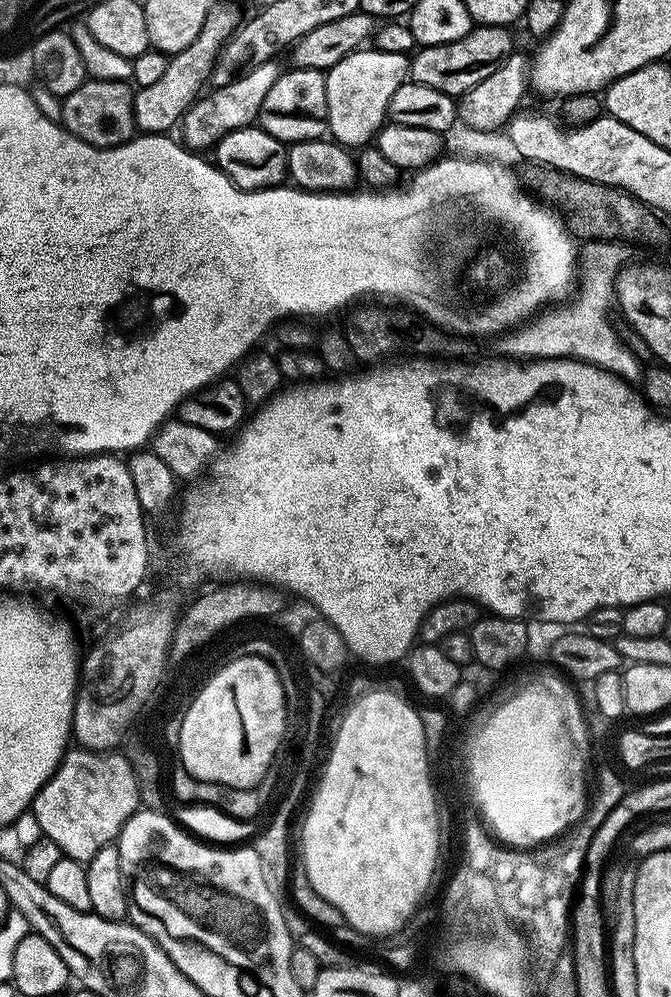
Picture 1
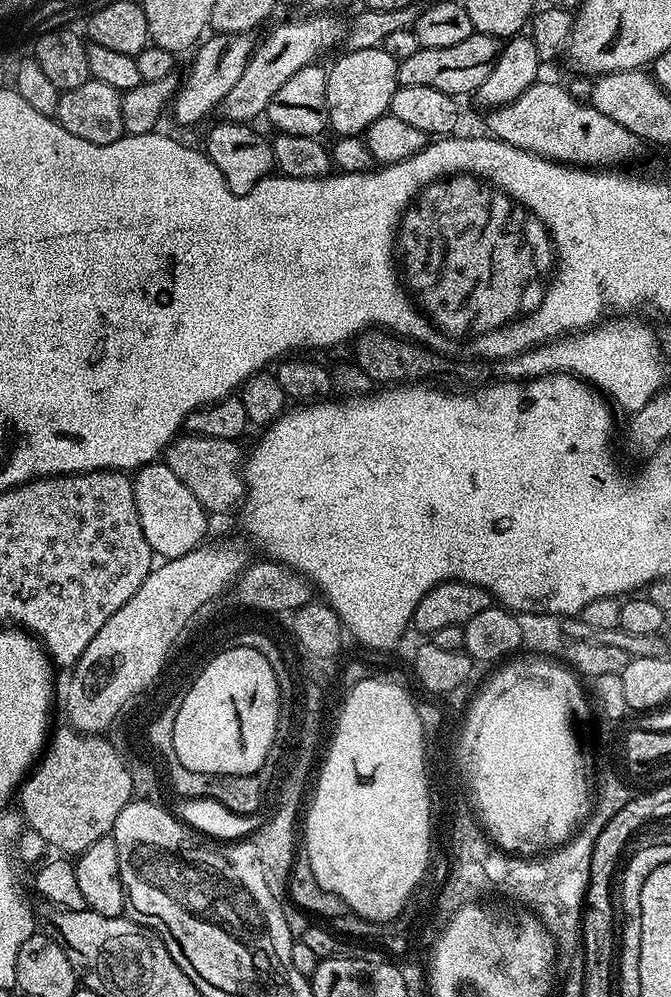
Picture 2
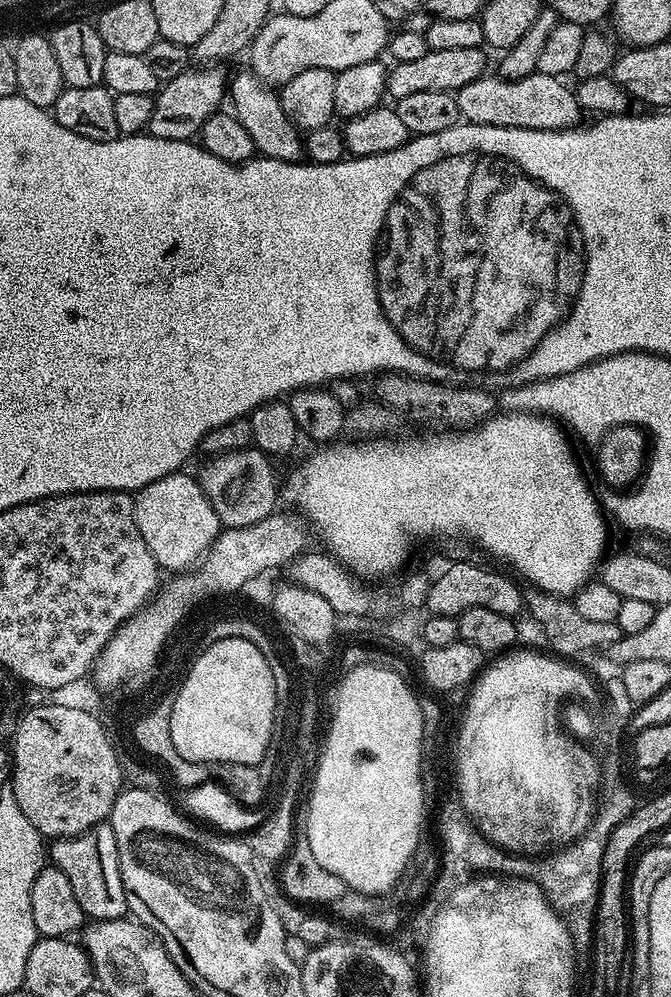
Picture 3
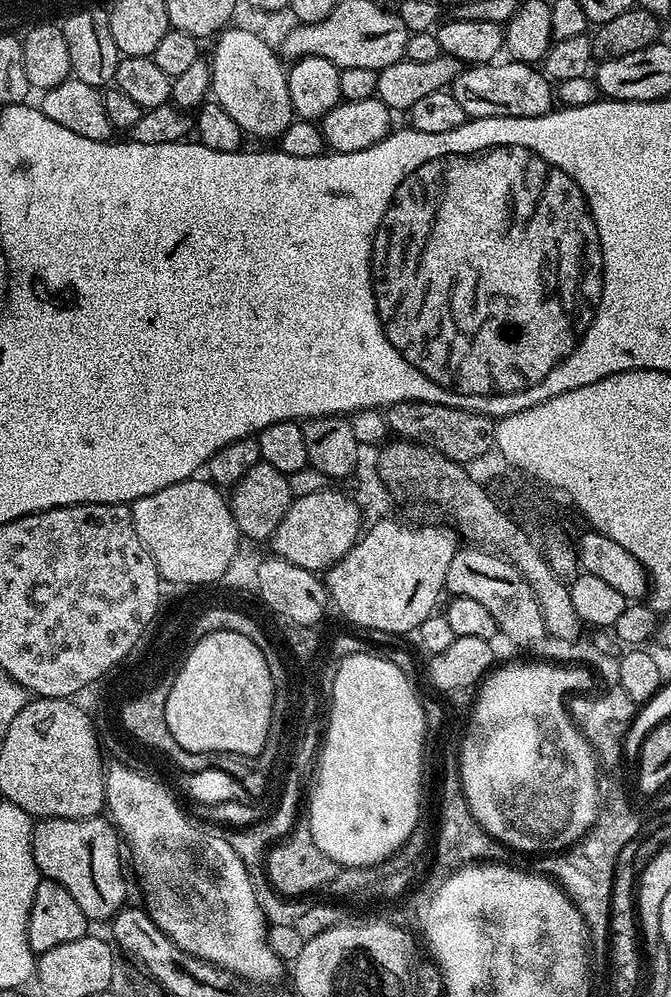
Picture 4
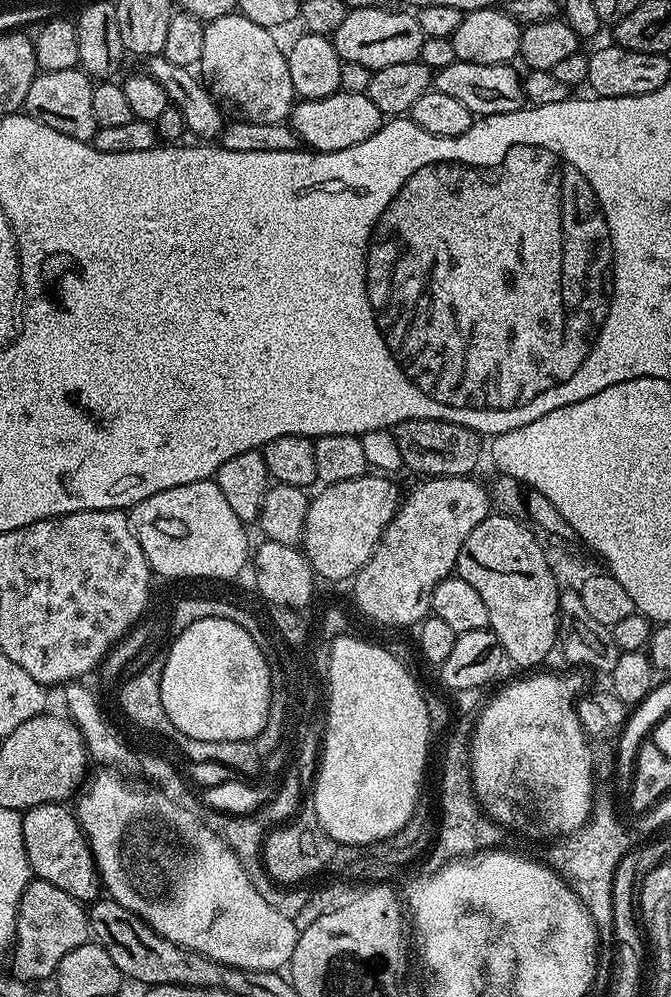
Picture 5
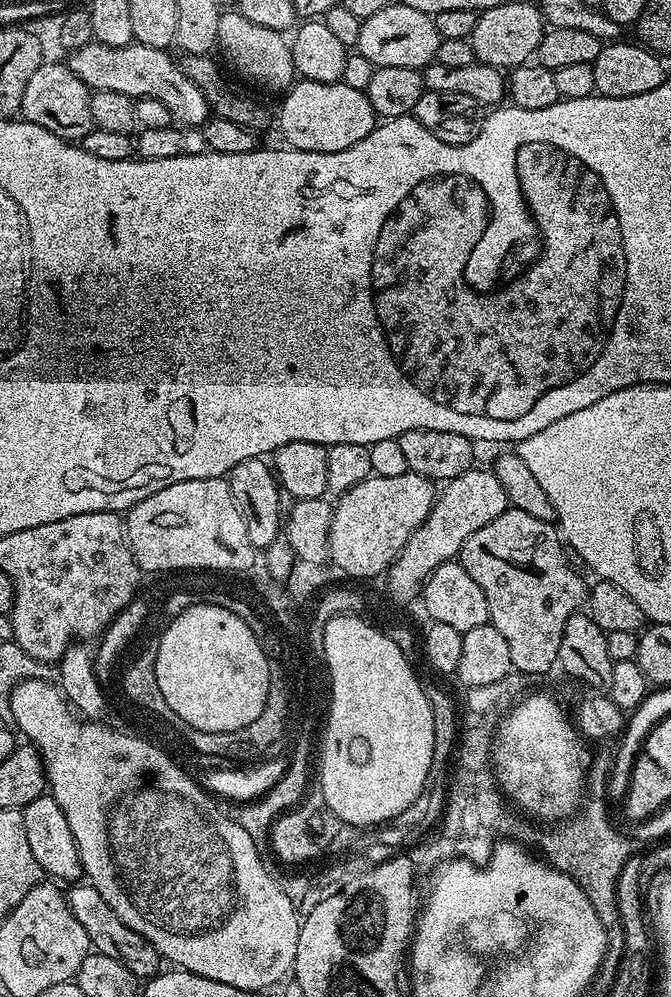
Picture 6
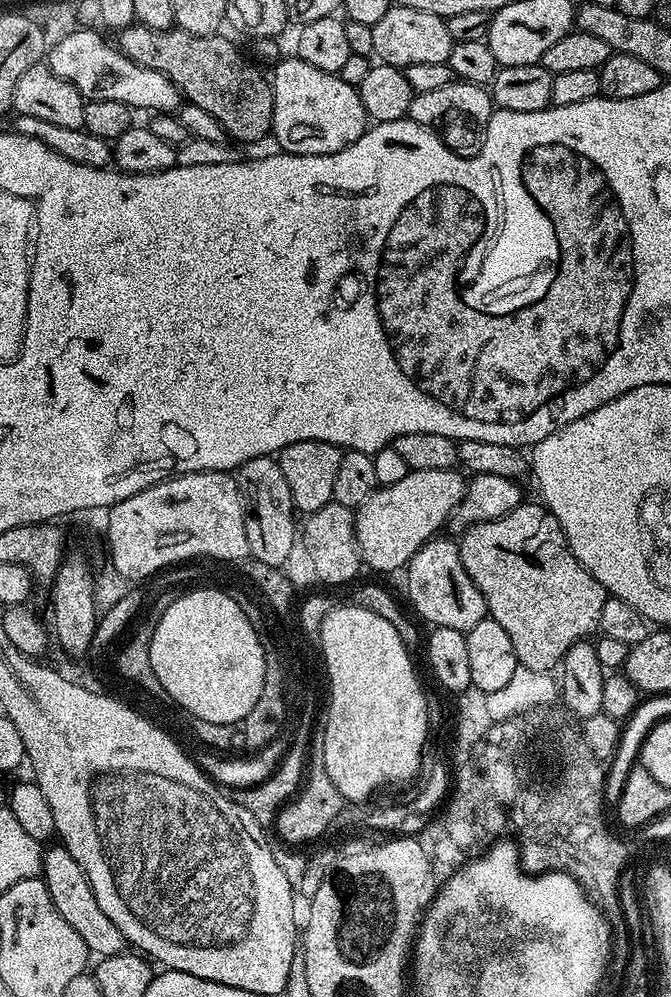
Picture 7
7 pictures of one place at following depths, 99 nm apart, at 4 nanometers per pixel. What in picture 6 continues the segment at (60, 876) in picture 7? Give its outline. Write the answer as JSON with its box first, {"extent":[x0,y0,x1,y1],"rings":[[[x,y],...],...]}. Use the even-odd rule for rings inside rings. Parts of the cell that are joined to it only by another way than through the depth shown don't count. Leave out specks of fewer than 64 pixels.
{"extent":[66,882,162,978],"rings":[[[76,882],[69,888],[72,889],[67,889],[66,895],[70,910],[74,918],[78,918],[82,930],[86,930],[86,938],[90,938],[95,951],[106,954],[106,958],[118,958],[122,966],[126,966],[126,970],[130,970],[138,978],[151,978],[161,971],[162,958],[158,950],[154,950],[154,946],[150,946],[150,942],[142,938],[142,934],[130,930],[130,926],[123,924],[118,914],[110,910],[106,898],[102,898],[102,894],[98,894],[98,890],[92,884]]]}

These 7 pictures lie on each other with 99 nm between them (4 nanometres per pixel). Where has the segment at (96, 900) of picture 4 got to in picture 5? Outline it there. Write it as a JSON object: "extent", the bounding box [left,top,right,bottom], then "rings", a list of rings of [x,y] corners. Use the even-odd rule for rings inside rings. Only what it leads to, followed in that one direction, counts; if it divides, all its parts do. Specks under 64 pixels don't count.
{"extent":[22,803,101,902],"rings":[[[67,803],[43,804],[27,809],[22,815],[22,842],[26,846],[28,865],[32,867],[32,875],[37,880],[50,882],[50,886],[58,886],[58,890],[66,890],[70,898],[81,902],[92,902],[101,895],[100,871],[96,869],[96,859],[88,838],[76,821],[76,813]]]}

